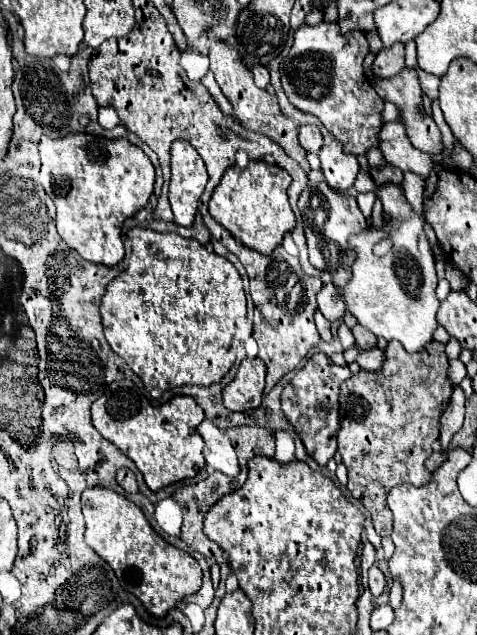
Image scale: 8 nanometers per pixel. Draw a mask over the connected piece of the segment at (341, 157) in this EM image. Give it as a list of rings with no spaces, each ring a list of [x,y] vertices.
[[[330,141],[320,149],[320,161],[322,161],[322,173],[328,181],[328,185],[336,191],[346,191],[354,185],[356,175],[360,171],[358,159],[352,153],[346,153],[342,149],[340,141]]]

